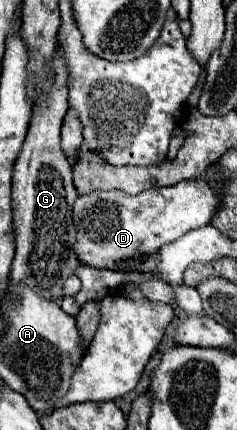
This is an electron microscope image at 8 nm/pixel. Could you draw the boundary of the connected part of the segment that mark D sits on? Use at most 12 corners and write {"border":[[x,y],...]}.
{"border":[[207,177],[73,205],[77,259],[121,269],[209,225]]}

